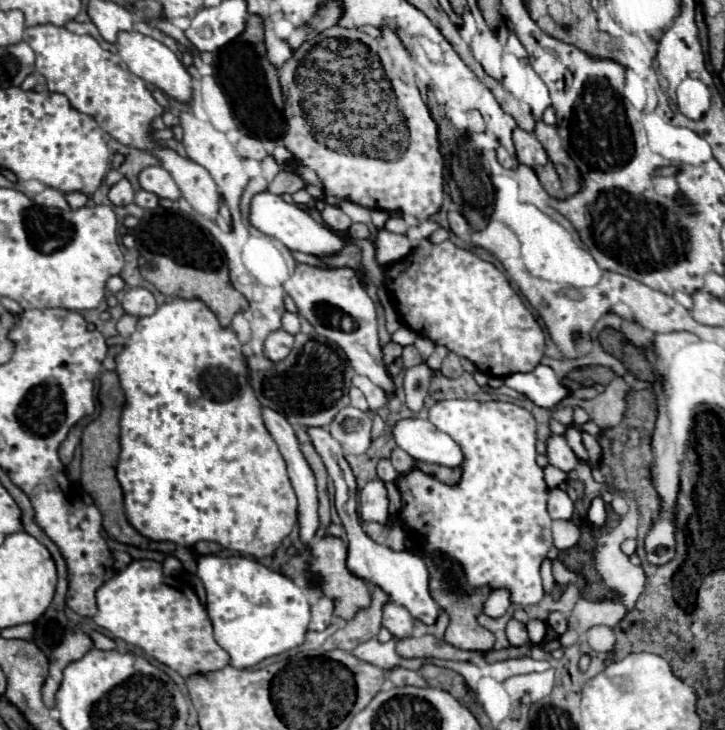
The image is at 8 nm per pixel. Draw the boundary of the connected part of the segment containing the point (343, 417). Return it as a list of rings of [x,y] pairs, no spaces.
[[[346,407],[328,425],[328,431],[332,433],[332,437],[342,445],[346,453],[352,453],[352,455],[366,453],[372,441],[370,429],[372,429],[372,415],[356,407]]]

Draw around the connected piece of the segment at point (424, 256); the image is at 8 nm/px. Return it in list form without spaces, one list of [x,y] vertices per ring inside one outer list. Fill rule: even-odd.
[[[426,239],[420,241],[406,259],[386,267],[384,277],[388,291],[396,301],[398,315],[410,331],[428,337],[436,345],[442,345],[460,357],[468,357],[484,375],[504,379],[514,373],[526,373],[544,357],[544,333],[532,313],[524,307],[520,295],[508,283],[506,275],[478,255],[456,247],[452,241],[440,245]]]

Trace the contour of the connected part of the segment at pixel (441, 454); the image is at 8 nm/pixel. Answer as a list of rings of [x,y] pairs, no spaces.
[[[426,419],[398,421],[394,427],[394,439],[398,447],[402,447],[416,461],[442,465],[450,469],[462,469],[464,465],[464,453],[460,445]]]

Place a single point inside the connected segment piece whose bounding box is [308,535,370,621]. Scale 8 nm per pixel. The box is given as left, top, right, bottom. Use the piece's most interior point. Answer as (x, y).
(328, 560)

